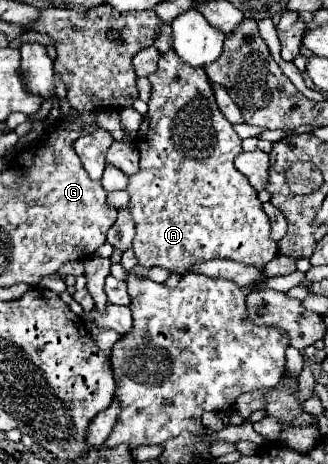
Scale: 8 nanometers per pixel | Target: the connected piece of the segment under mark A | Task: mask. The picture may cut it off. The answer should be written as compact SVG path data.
M170 49L168 53L160 55L158 59L158 71L154 75L148 77L152 83L152 97L148 101L148 113L140 125L140 135L136 135L136 145L140 151L140 171L136 175L130 177L130 185L128 185L128 193L130 193L130 215L132 221L136 225L136 237L134 237L134 253L140 265L144 267L162 267L170 273L178 273L178 275L186 275L192 267L192 263L200 263L200 261L210 261L210 259L230 259L230 261L238 261L238 263L246 263L246 265L256 265L256 267L264 267L270 259L274 259L278 255L278 245L276 241L270 239L270 221L266 217L266 213L262 211L262 203L258 199L258 191L248 183L248 179L234 167L234 159L242 153L242 139L236 135L234 127L228 123L228 119L222 115L222 111L216 105L214 99L214 91L212 85L206 77L204 67L190 67L188 63L182 63L176 55L174 49Z

